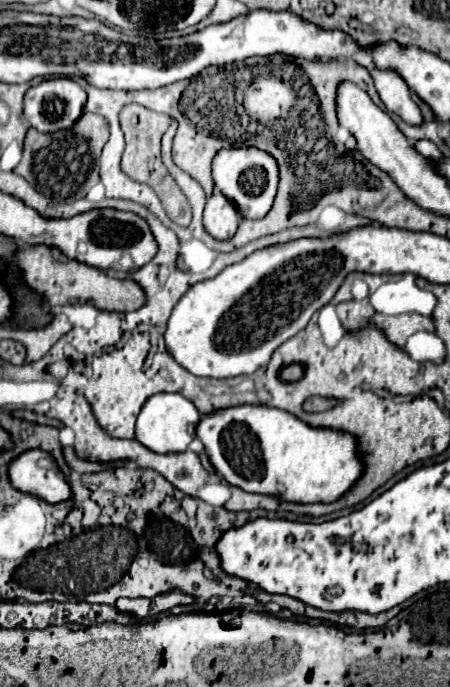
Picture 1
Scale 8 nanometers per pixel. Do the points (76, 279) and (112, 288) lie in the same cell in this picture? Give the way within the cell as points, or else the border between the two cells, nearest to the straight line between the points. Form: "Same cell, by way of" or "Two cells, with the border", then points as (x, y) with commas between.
Same cell, by way of (94, 287)

